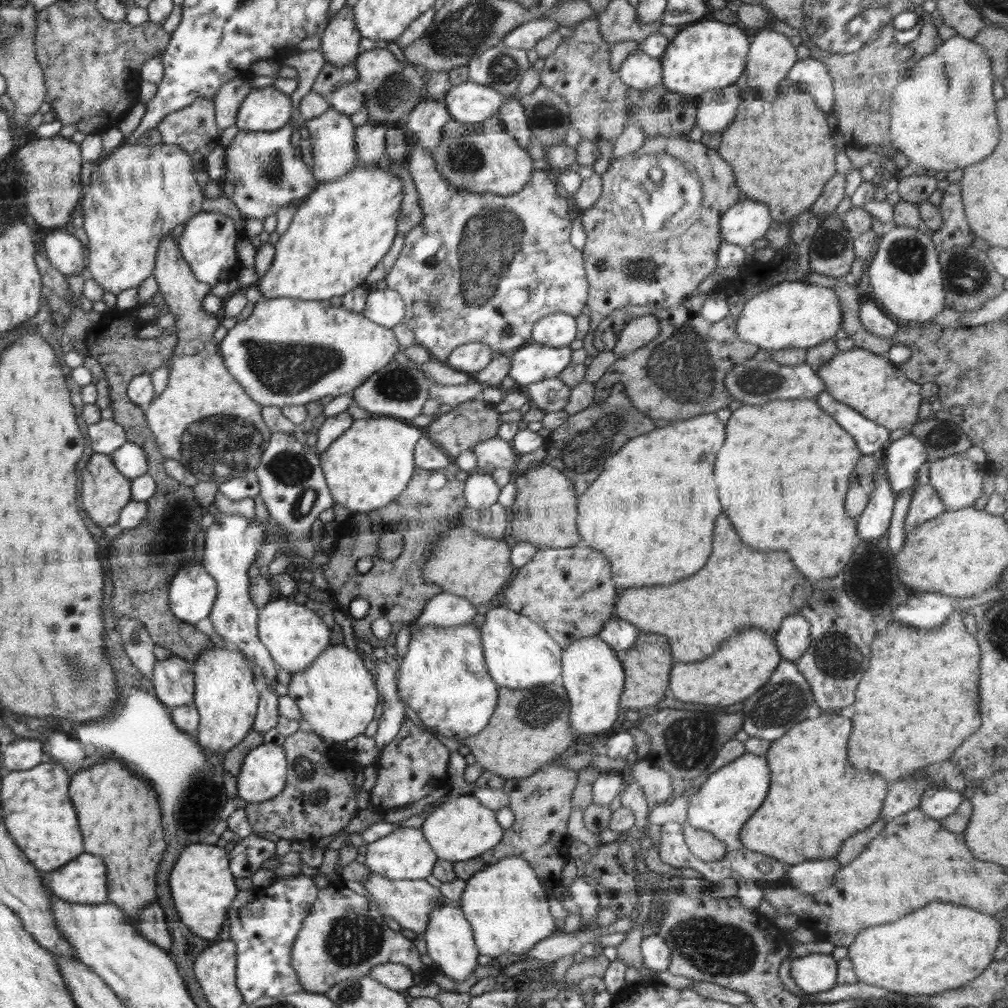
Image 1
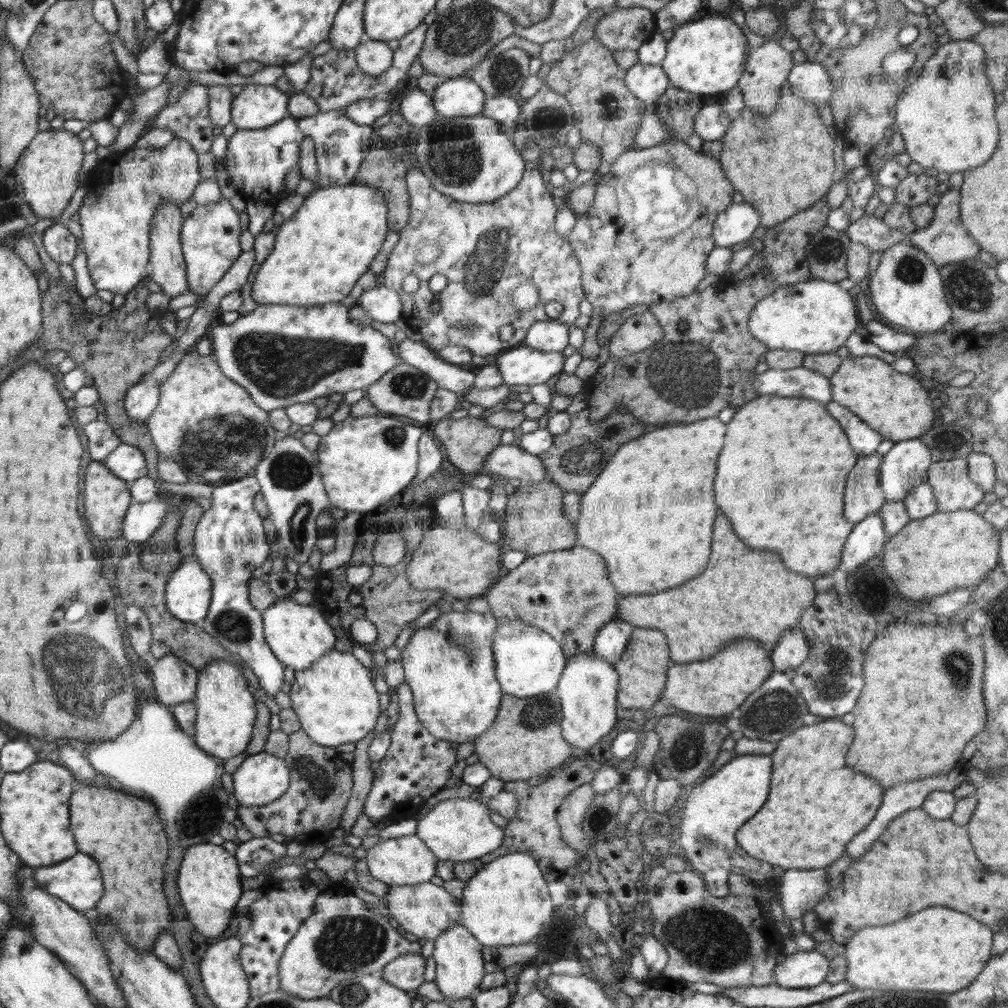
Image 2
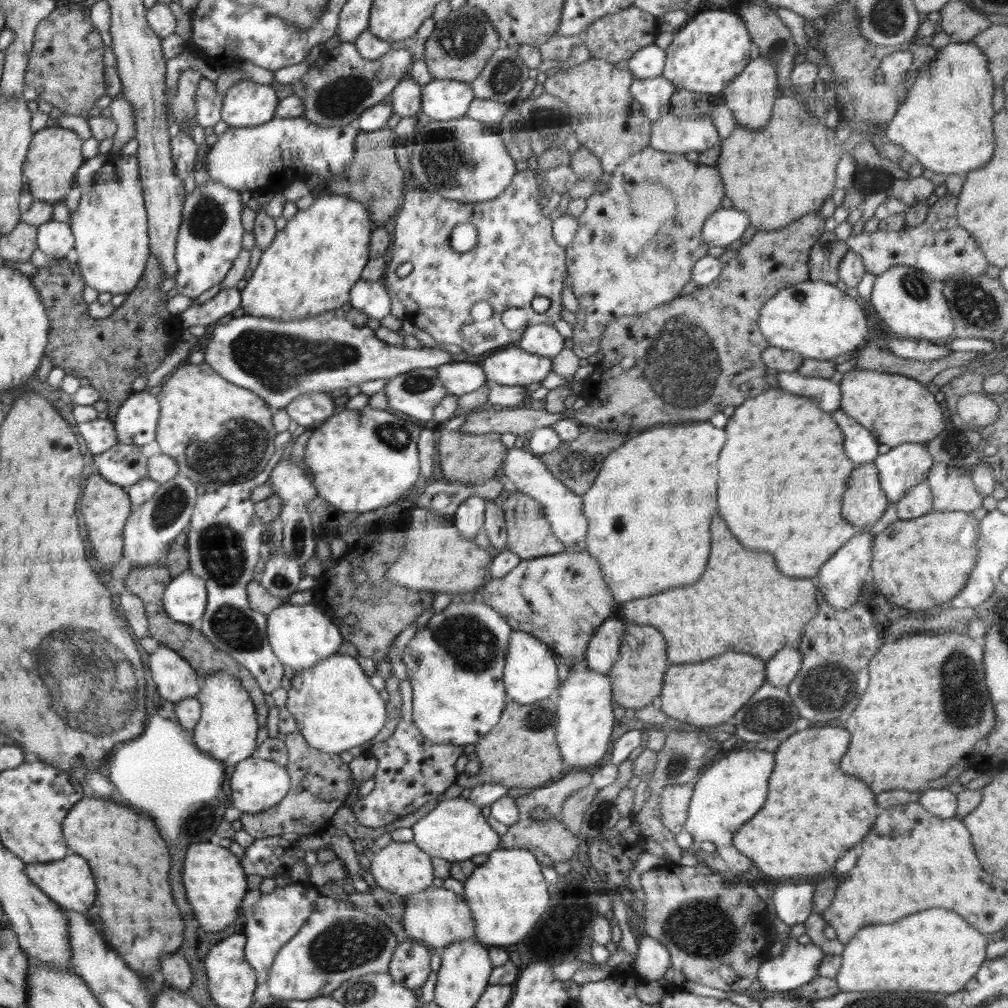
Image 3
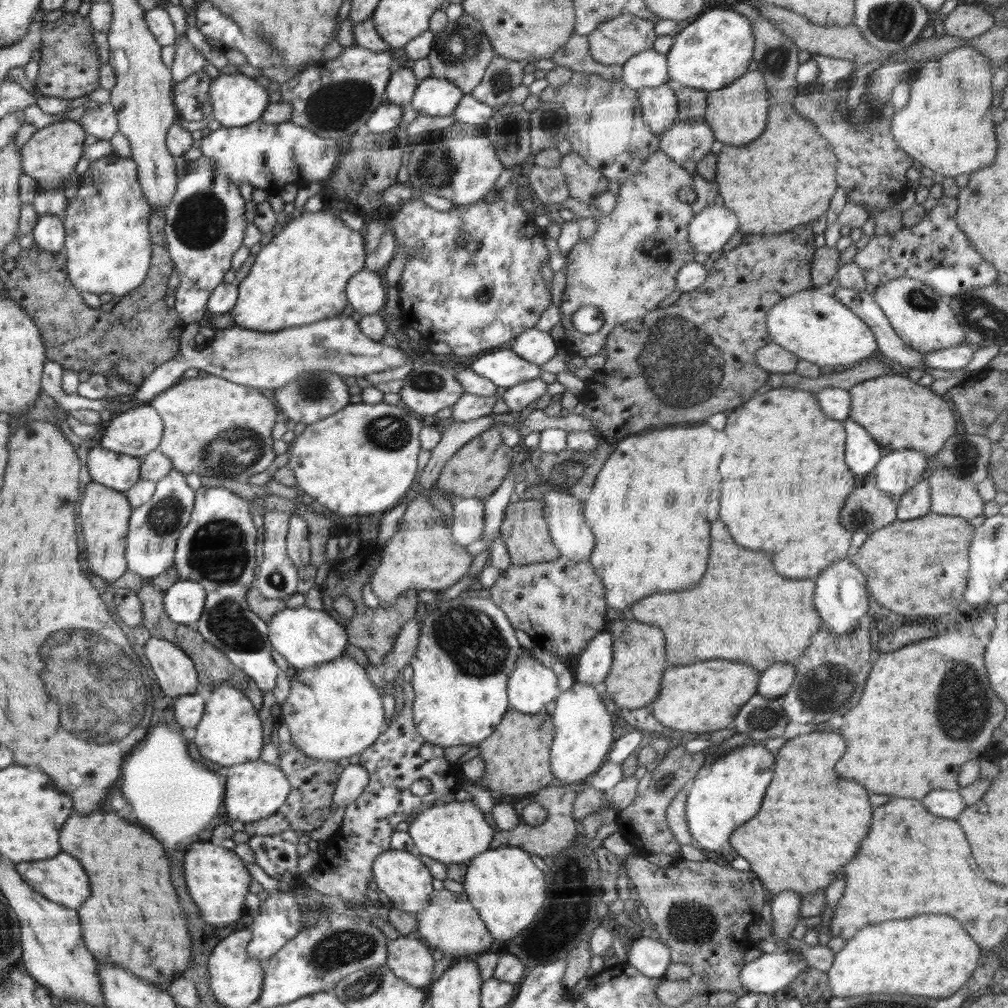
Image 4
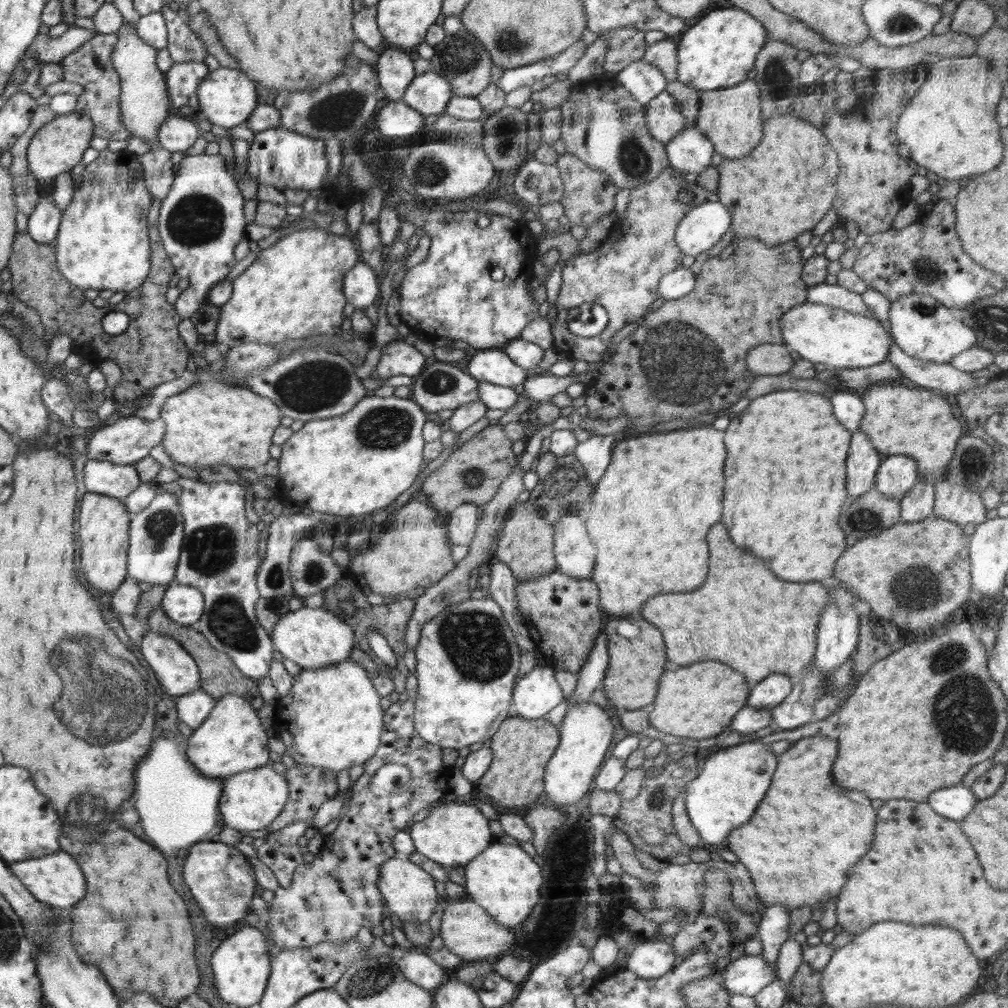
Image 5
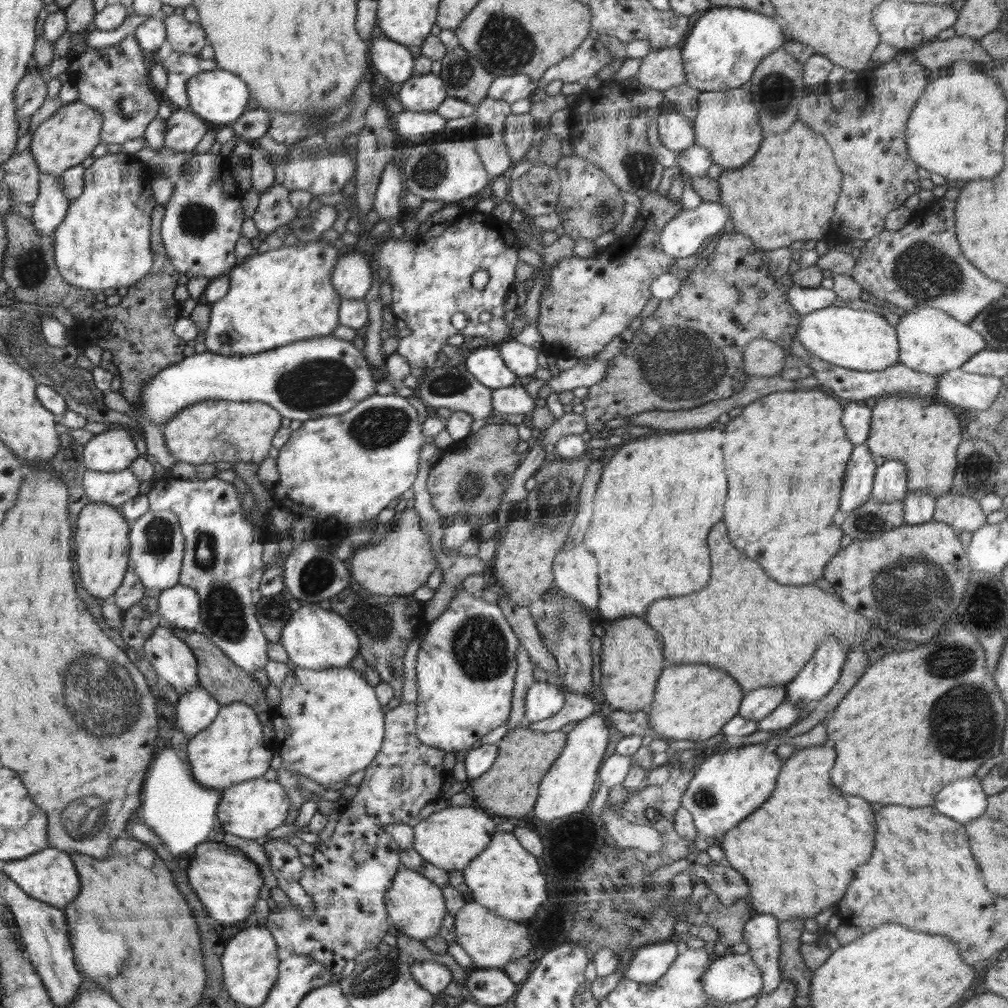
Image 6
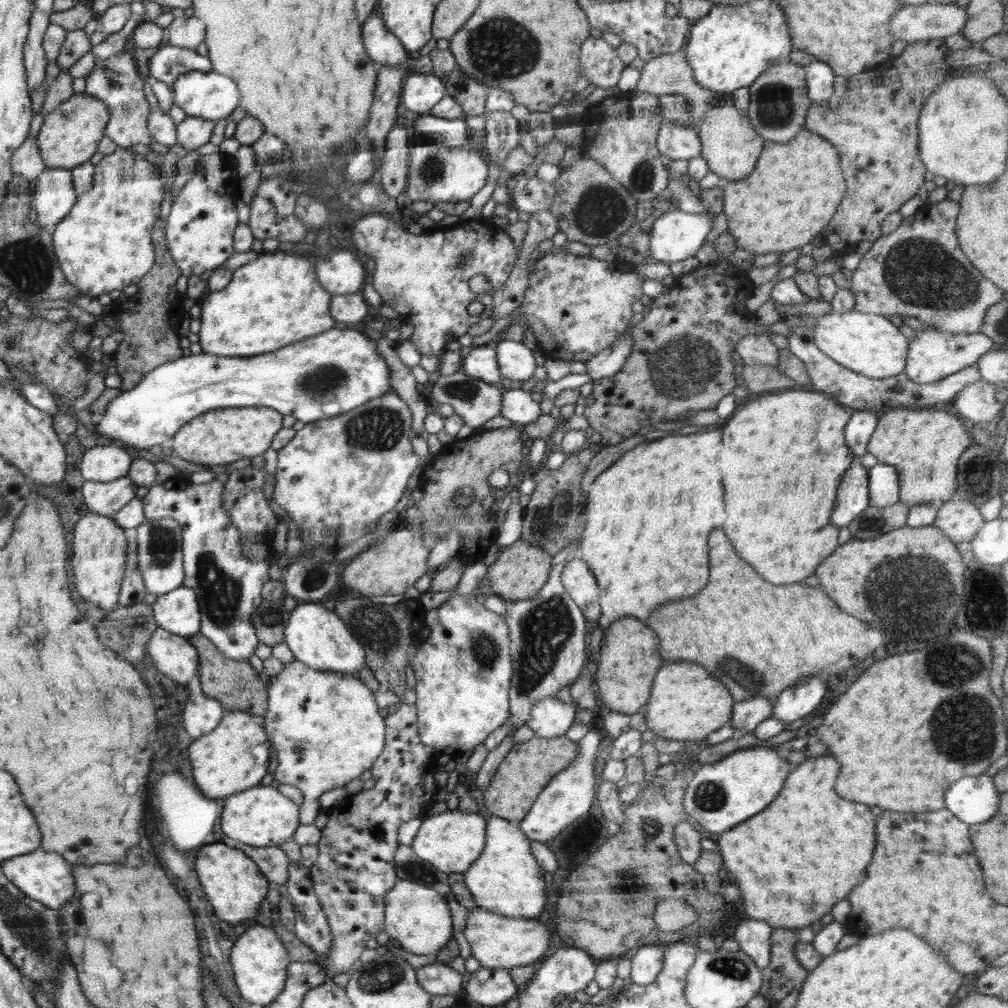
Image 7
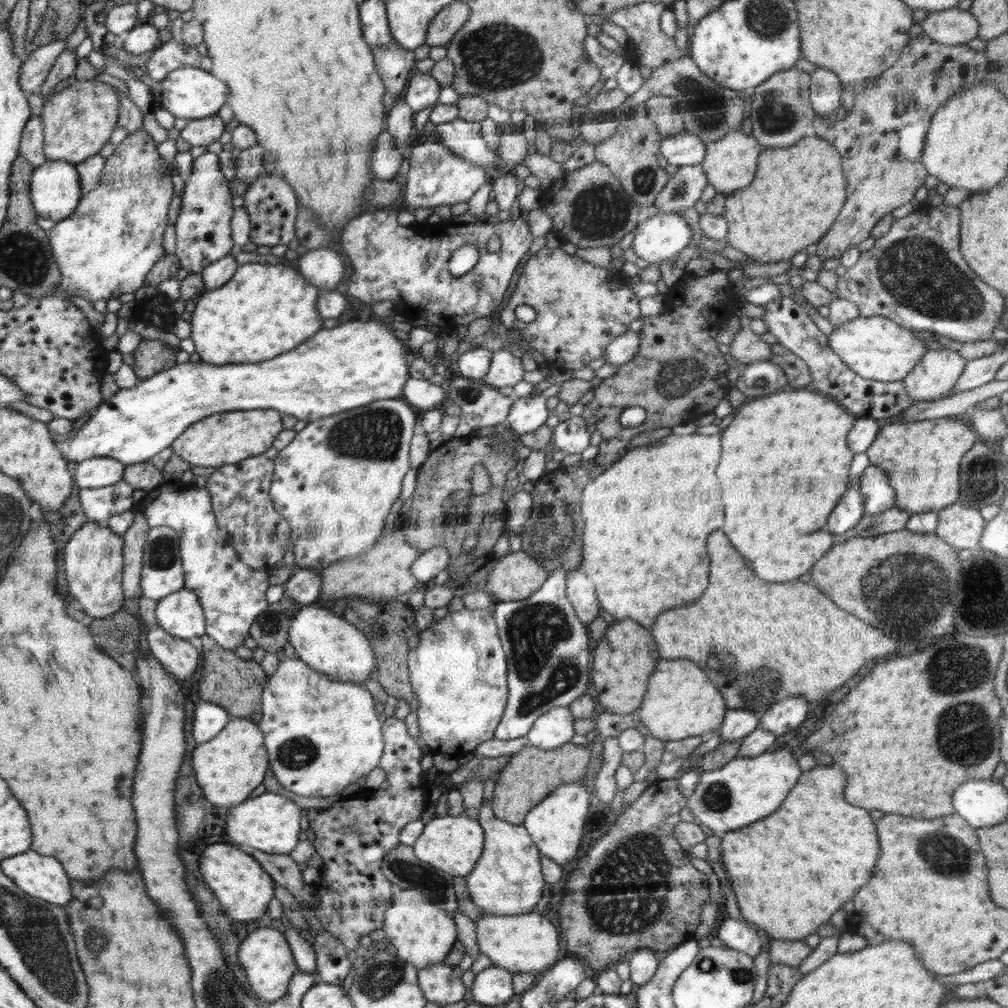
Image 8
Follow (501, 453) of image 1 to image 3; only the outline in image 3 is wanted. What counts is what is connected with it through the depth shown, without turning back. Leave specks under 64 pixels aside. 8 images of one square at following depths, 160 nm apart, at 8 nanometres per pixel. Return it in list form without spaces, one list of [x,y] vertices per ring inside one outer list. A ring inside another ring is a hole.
[[[513,447],[504,457],[500,473],[504,474],[504,481],[508,486],[514,486],[520,493],[527,494],[540,502],[554,536],[562,542],[566,551],[580,552],[586,549],[588,521],[583,513],[583,498],[554,478],[540,456],[531,454],[526,447]]]

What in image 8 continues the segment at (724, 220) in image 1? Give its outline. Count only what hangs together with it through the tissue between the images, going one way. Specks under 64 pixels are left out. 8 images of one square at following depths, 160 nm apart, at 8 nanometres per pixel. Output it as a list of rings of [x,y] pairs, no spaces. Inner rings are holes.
[[[657,213],[644,217],[635,228],[632,252],[649,263],[667,261],[689,244],[692,229],[678,214]]]

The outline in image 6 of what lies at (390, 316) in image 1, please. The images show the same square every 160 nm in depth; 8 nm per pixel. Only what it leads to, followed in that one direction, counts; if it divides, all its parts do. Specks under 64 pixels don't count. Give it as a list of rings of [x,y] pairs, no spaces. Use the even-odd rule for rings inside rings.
[[[348,249],[342,254],[333,270],[334,290],[342,298],[361,299],[372,286],[372,266],[359,252]]]

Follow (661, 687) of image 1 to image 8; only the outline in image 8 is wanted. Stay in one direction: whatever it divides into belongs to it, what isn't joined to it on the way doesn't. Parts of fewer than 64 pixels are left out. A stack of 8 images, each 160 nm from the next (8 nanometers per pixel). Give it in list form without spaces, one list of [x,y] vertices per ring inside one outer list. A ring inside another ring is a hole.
[[[617,620],[607,628],[594,650],[592,684],[598,692],[596,700],[606,711],[624,715],[638,710],[646,694],[646,684],[658,662],[658,648],[648,630],[634,620]]]

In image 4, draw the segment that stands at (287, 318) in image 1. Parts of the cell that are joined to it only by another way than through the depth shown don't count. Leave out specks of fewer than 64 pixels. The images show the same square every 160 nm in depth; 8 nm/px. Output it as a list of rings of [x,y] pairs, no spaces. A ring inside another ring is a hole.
[[[346,315],[266,333],[244,329],[236,324],[225,330],[216,330],[217,334],[202,346],[202,350],[193,349],[196,331],[197,325],[187,323],[186,332],[182,334],[181,353],[146,377],[138,391],[131,398],[124,399],[113,414],[128,410],[130,405],[152,402],[180,382],[188,368],[198,368],[226,378],[229,382],[274,392],[286,388],[302,373],[312,371],[330,371],[345,379],[349,376],[365,377],[371,372],[405,366],[408,362],[416,364],[408,348],[392,348],[368,338],[358,329],[358,323]]]

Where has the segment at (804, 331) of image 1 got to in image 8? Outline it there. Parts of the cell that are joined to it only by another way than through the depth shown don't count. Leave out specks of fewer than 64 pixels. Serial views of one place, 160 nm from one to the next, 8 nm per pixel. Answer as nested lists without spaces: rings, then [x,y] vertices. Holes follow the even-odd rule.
[[[880,315],[872,317],[857,317],[854,321],[840,324],[834,327],[830,336],[827,337],[828,348],[838,354],[838,358],[845,362],[858,376],[881,382],[903,381],[903,378],[920,362],[920,359],[928,353],[928,346],[912,334],[910,329],[899,326],[898,323],[890,321]]]

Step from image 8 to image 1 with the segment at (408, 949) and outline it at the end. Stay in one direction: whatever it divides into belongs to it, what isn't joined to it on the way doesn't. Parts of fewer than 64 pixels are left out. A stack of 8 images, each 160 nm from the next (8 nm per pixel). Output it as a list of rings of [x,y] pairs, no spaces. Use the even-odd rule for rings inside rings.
[[[402,828],[366,845],[365,866],[370,872],[390,880],[425,879],[432,875],[434,865],[439,860],[430,843],[426,841],[422,828]]]

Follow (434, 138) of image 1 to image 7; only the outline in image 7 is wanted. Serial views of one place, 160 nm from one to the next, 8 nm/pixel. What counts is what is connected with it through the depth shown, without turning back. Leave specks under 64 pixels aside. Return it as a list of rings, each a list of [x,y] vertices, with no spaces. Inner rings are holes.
[[[378,11],[373,12],[361,25],[363,43],[368,56],[381,65],[398,66],[406,63],[408,51],[386,28]]]

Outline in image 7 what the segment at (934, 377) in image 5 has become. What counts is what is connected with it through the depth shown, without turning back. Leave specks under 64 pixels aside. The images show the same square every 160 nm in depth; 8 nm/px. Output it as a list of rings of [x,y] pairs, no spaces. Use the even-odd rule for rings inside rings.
[[[976,381],[952,399],[952,411],[974,423],[990,422],[1003,410],[1004,404],[994,397],[998,389],[999,384]]]

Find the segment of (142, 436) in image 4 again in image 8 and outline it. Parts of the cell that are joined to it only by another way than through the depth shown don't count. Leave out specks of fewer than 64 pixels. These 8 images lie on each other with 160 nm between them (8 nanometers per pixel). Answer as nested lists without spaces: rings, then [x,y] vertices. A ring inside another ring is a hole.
[[[110,457],[82,461],[74,467],[78,488],[100,488],[117,484],[124,477],[126,466]]]

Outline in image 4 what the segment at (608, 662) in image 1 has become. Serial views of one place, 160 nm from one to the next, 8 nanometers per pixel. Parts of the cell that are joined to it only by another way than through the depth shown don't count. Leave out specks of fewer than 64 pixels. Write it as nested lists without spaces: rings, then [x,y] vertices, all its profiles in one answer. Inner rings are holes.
[[[575,681],[571,688],[561,691],[551,716],[555,737],[550,751],[550,770],[562,784],[587,783],[590,775],[606,760],[612,746],[612,715],[601,698],[602,686]]]

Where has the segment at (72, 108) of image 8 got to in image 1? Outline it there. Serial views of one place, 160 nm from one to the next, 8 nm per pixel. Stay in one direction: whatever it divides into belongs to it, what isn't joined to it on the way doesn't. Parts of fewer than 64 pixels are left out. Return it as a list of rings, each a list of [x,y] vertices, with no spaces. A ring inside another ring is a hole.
[[[36,137],[15,152],[17,167],[26,179],[25,206],[37,227],[62,226],[80,200],[81,146],[70,137]]]

